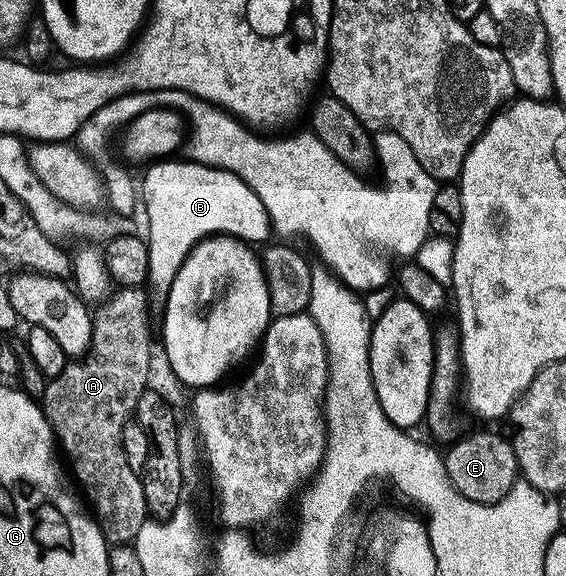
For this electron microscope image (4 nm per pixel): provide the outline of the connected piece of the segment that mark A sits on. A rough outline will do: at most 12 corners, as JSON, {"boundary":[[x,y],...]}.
{"boundary":[[144,289],[96,311],[45,418],[113,548],[151,518],[123,428],[151,386]]}

